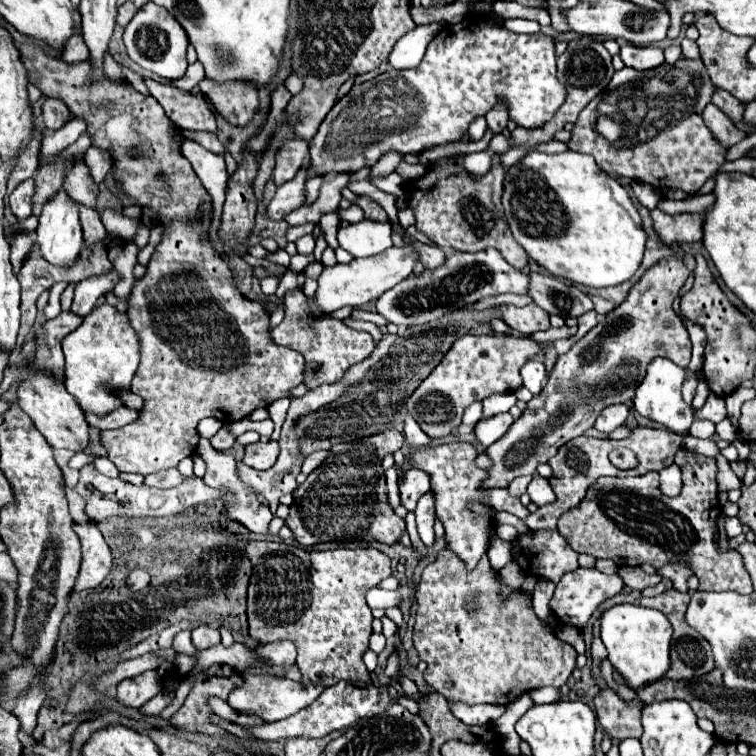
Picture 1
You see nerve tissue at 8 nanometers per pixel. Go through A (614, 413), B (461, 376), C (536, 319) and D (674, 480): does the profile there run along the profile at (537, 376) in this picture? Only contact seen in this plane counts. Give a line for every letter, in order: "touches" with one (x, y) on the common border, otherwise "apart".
A: apart
B: touches (522, 366)
C: apart
D: apart

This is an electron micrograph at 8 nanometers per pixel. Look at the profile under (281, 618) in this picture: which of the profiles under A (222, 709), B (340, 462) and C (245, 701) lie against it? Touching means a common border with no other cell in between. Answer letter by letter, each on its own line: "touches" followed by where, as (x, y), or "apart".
A: apart
B: touches (356, 542)
C: touches (312, 683)

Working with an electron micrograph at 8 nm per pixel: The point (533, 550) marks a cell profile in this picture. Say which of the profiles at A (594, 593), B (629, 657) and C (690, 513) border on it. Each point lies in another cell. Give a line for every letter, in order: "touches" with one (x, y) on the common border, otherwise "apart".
A: touches (565, 573)
B: apart
C: touches (567, 541)

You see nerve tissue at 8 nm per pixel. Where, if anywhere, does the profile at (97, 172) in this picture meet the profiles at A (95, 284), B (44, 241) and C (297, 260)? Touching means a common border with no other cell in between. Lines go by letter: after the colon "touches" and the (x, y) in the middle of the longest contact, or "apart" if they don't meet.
A: apart
B: apart
C: apart

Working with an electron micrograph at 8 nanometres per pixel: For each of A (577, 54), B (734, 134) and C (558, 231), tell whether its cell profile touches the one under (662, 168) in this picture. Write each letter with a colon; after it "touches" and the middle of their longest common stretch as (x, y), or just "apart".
A: touches (602, 90)
B: touches (709, 129)
C: touches (593, 158)

